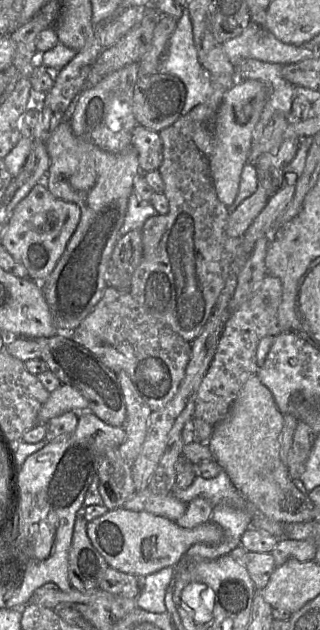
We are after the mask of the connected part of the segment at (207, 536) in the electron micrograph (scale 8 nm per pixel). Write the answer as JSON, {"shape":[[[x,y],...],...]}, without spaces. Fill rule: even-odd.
{"shape":[[[124,508],[109,510],[88,522],[87,535],[109,567],[137,577],[175,567],[196,543],[217,545],[224,539],[223,529],[210,520],[194,528],[182,528],[167,518]]]}

